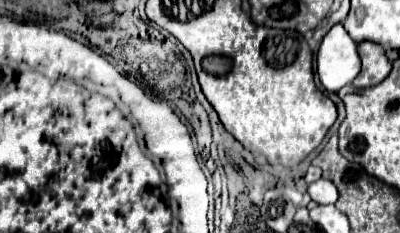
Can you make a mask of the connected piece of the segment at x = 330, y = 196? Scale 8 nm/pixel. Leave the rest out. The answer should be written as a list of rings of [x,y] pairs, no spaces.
[[[316,180],[308,184],[308,194],[316,204],[334,204],[338,200],[338,190],[330,180]]]

